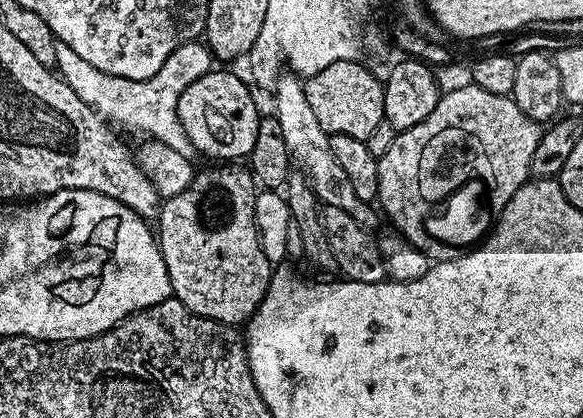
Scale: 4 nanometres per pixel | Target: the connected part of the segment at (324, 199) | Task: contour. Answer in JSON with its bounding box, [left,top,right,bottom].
[274,74,377,229]

